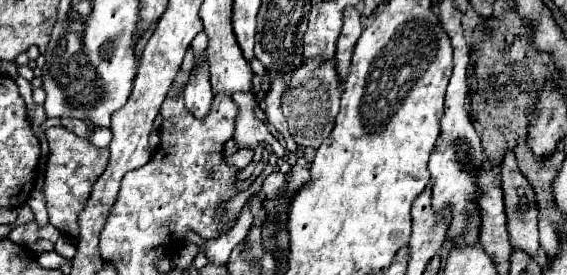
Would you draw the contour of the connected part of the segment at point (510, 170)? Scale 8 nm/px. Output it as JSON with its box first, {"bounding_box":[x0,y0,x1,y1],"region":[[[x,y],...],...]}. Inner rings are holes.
{"bounding_box":[501,152,539,256],"region":[[[507,152],[507,156],[503,156],[501,178],[511,246],[515,250],[527,252],[529,256],[535,256],[539,252],[535,194],[527,178],[519,172],[513,152]]]}

